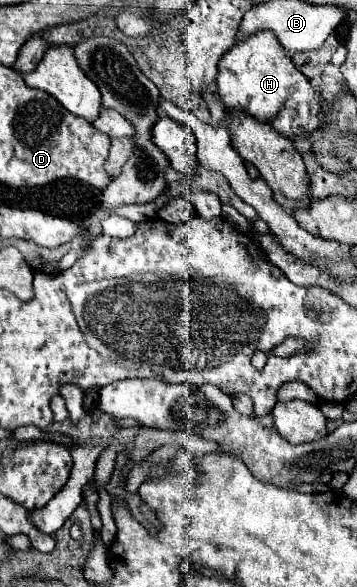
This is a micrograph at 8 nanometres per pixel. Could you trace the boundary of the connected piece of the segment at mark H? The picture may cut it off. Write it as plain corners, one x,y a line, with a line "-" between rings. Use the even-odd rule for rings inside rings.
260,31
242,43
236,43
230,51
226,51
218,67
218,95
228,111
244,111
264,123
270,121
286,139
310,137
310,133
322,129
324,119
320,117
320,93
312,89
310,81
292,65
284,47
270,31
-
280,115
282,125
276,123
280,121

